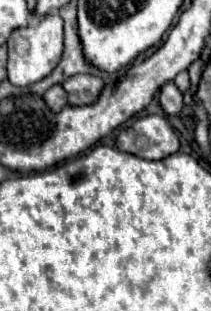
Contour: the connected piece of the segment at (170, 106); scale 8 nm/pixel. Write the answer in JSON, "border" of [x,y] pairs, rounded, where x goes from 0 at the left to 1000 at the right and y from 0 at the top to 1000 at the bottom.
{"border":[[[825,260],[768,273],[768,286],[758,286],[758,338],[768,338],[787,370],[863,370],[863,350],[872,350],[863,299],[825,273]]]}

